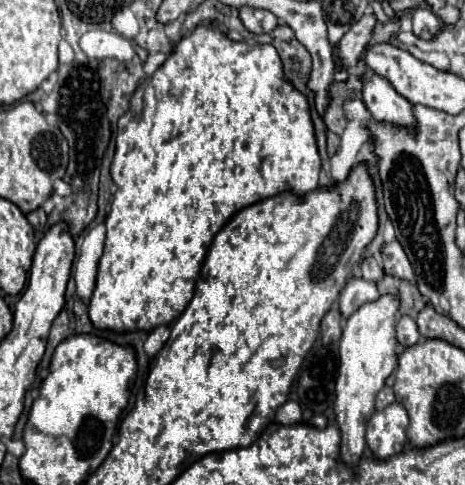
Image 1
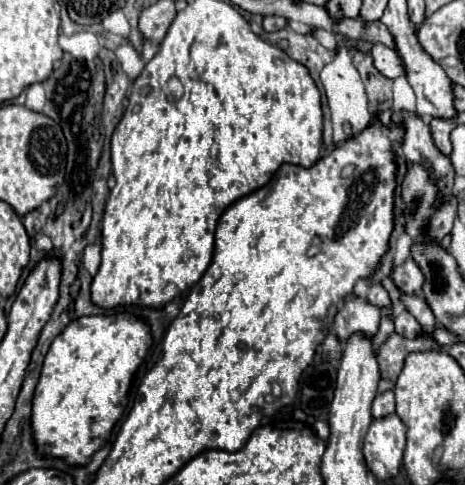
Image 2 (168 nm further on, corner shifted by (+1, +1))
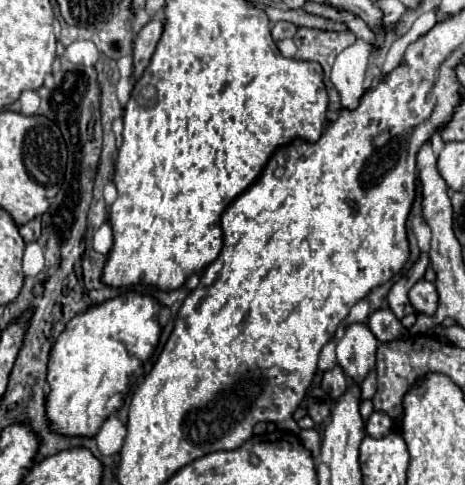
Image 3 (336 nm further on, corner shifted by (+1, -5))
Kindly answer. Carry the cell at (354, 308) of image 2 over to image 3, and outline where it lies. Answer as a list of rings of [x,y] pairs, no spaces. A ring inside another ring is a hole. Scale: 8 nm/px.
[[[365,323],[345,327],[343,337],[337,341],[337,361],[349,379],[363,381],[375,367],[375,351],[379,341]]]

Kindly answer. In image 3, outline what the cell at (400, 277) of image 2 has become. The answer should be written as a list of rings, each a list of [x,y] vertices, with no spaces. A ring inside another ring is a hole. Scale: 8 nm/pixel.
[[[419,279],[409,291],[409,301],[419,313],[433,315],[435,309],[437,309],[437,289],[435,289],[435,285],[431,281]]]

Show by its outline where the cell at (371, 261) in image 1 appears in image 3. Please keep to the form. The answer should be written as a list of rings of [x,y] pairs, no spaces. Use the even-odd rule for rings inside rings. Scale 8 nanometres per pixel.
[[[377,309],[377,311],[373,311],[373,313],[369,315],[369,319],[367,319],[367,325],[369,325],[369,329],[373,331],[373,335],[375,335],[379,341],[383,341],[383,343],[393,341],[393,339],[401,339],[401,337],[407,335],[407,333],[405,333],[405,327],[403,327],[401,321],[393,315],[391,309]]]

